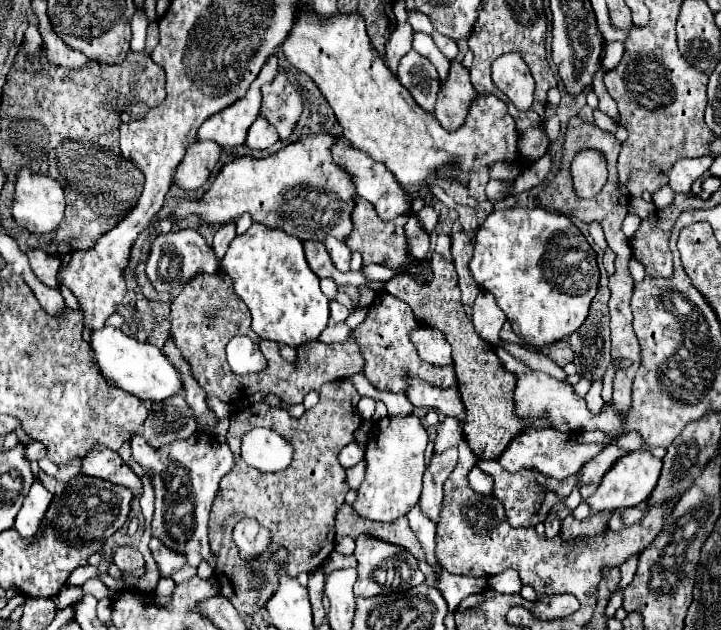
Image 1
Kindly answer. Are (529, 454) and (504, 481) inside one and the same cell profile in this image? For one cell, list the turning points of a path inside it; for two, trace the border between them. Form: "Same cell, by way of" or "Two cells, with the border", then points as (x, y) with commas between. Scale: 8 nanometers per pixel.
Two cells, with the border (498, 460), (499, 465), (505, 471), (509, 471), (512, 474), (518, 473), (520, 470), (533, 470), (556, 480), (576, 476)

